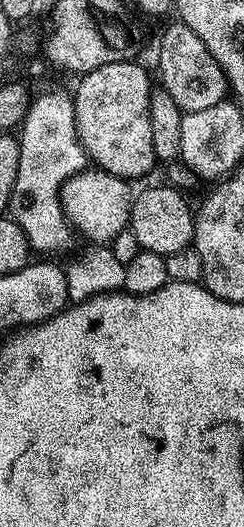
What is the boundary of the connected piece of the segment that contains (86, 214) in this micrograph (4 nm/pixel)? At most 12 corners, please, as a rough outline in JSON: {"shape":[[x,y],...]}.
{"shape":[[102,170],[70,175],[60,208],[107,244],[128,227],[132,187]]}

